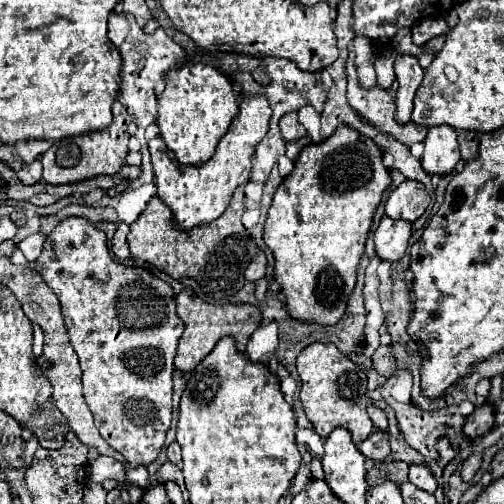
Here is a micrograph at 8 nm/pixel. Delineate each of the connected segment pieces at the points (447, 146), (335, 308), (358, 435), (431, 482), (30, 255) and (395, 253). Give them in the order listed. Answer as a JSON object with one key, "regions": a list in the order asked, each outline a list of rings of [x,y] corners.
{"regions":[[[[447,124],[431,126],[425,138],[425,152],[421,158],[425,172],[447,174],[457,166],[459,160],[461,156],[457,144],[457,130]]],[[[347,124],[319,144],[309,144],[295,160],[293,172],[279,184],[265,220],[263,240],[275,256],[275,278],[281,284],[289,314],[303,322],[335,324],[345,314],[345,304],[355,288],[355,272],[363,256],[373,214],[383,192],[391,184],[391,172],[383,166],[381,148]]],[[[313,342],[297,356],[297,372],[301,378],[301,402],[307,418],[321,438],[327,438],[329,432],[337,426],[347,428],[353,434],[353,442],[365,440],[373,432],[373,422],[367,416],[367,376],[359,370],[355,362],[339,352],[335,344]]],[[[411,464],[409,466],[409,482],[413,482],[417,488],[425,490],[425,492],[435,492],[437,482],[431,474],[431,470],[425,464]]],[[[33,234],[33,236],[25,238],[23,242],[19,242],[19,250],[25,254],[27,260],[37,260],[43,240],[45,240],[45,234]]],[[[383,216],[379,228],[373,234],[375,252],[381,260],[397,262],[405,254],[409,238],[411,238],[411,222],[391,220],[389,216]]]]}

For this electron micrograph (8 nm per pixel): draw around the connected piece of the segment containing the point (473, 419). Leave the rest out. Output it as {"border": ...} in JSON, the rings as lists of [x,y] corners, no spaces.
{"border":[[[485,402],[483,406],[475,408],[473,414],[469,414],[465,418],[465,426],[463,426],[463,432],[467,438],[475,440],[479,436],[485,436],[491,428],[495,426],[495,406]]]}

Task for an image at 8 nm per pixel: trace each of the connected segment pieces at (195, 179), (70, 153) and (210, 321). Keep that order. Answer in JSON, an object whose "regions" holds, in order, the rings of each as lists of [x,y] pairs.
{"regions":[[[[243,94],[239,112],[233,118],[227,134],[217,144],[215,154],[201,166],[187,166],[187,164],[177,162],[173,158],[171,150],[167,148],[167,144],[159,136],[149,140],[149,152],[151,152],[153,170],[155,170],[157,194],[165,204],[169,204],[175,220],[181,228],[189,230],[193,226],[213,222],[215,218],[219,218],[225,212],[233,190],[249,180],[251,158],[255,152],[255,146],[265,138],[265,134],[269,130],[269,118],[271,118],[271,106],[269,106],[267,96]]],[[[115,102],[113,104],[113,122],[107,130],[55,142],[41,158],[43,180],[47,184],[71,184],[71,182],[81,182],[81,180],[103,176],[103,174],[109,174],[109,176],[117,174],[129,152],[129,120],[131,120],[131,116],[127,114],[125,106]]],[[[185,288],[183,292],[177,294],[177,314],[185,322],[185,332],[179,340],[179,350],[175,356],[175,368],[181,372],[193,370],[203,356],[211,352],[211,348],[219,342],[223,336],[233,336],[237,340],[237,348],[243,352],[249,336],[259,328],[261,324],[261,310],[251,304],[207,304],[203,302],[191,288]]]]}

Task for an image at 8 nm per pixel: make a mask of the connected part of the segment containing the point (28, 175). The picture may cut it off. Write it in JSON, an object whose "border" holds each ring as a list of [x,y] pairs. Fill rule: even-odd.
{"border":[[[33,160],[29,164],[23,164],[17,170],[17,176],[19,176],[19,180],[23,180],[23,184],[35,184],[35,182],[39,182],[41,180],[41,162]]]}

